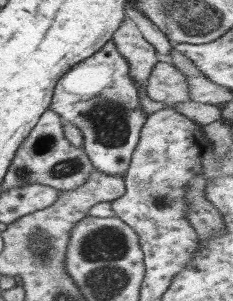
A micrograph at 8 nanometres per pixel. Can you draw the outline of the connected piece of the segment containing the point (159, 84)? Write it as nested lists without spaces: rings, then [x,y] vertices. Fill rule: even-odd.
[[[158,62],[154,65],[150,77],[147,79],[146,95],[152,101],[175,105],[190,101],[186,76],[167,62]]]

